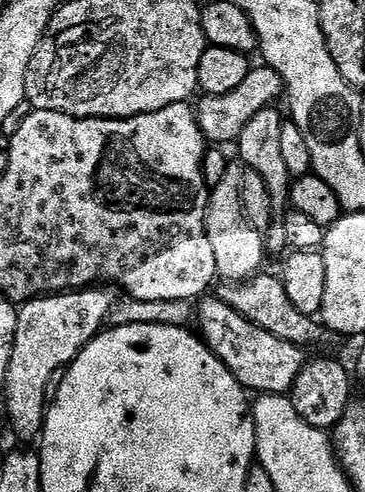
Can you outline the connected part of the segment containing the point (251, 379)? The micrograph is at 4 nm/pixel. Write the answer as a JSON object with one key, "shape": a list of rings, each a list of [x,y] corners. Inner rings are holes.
{"shape":[[[217,297],[203,298],[197,304],[196,327],[210,352],[234,374],[238,384],[250,393],[286,395],[294,388],[300,369],[308,361],[307,352],[303,348],[278,340]]]}

